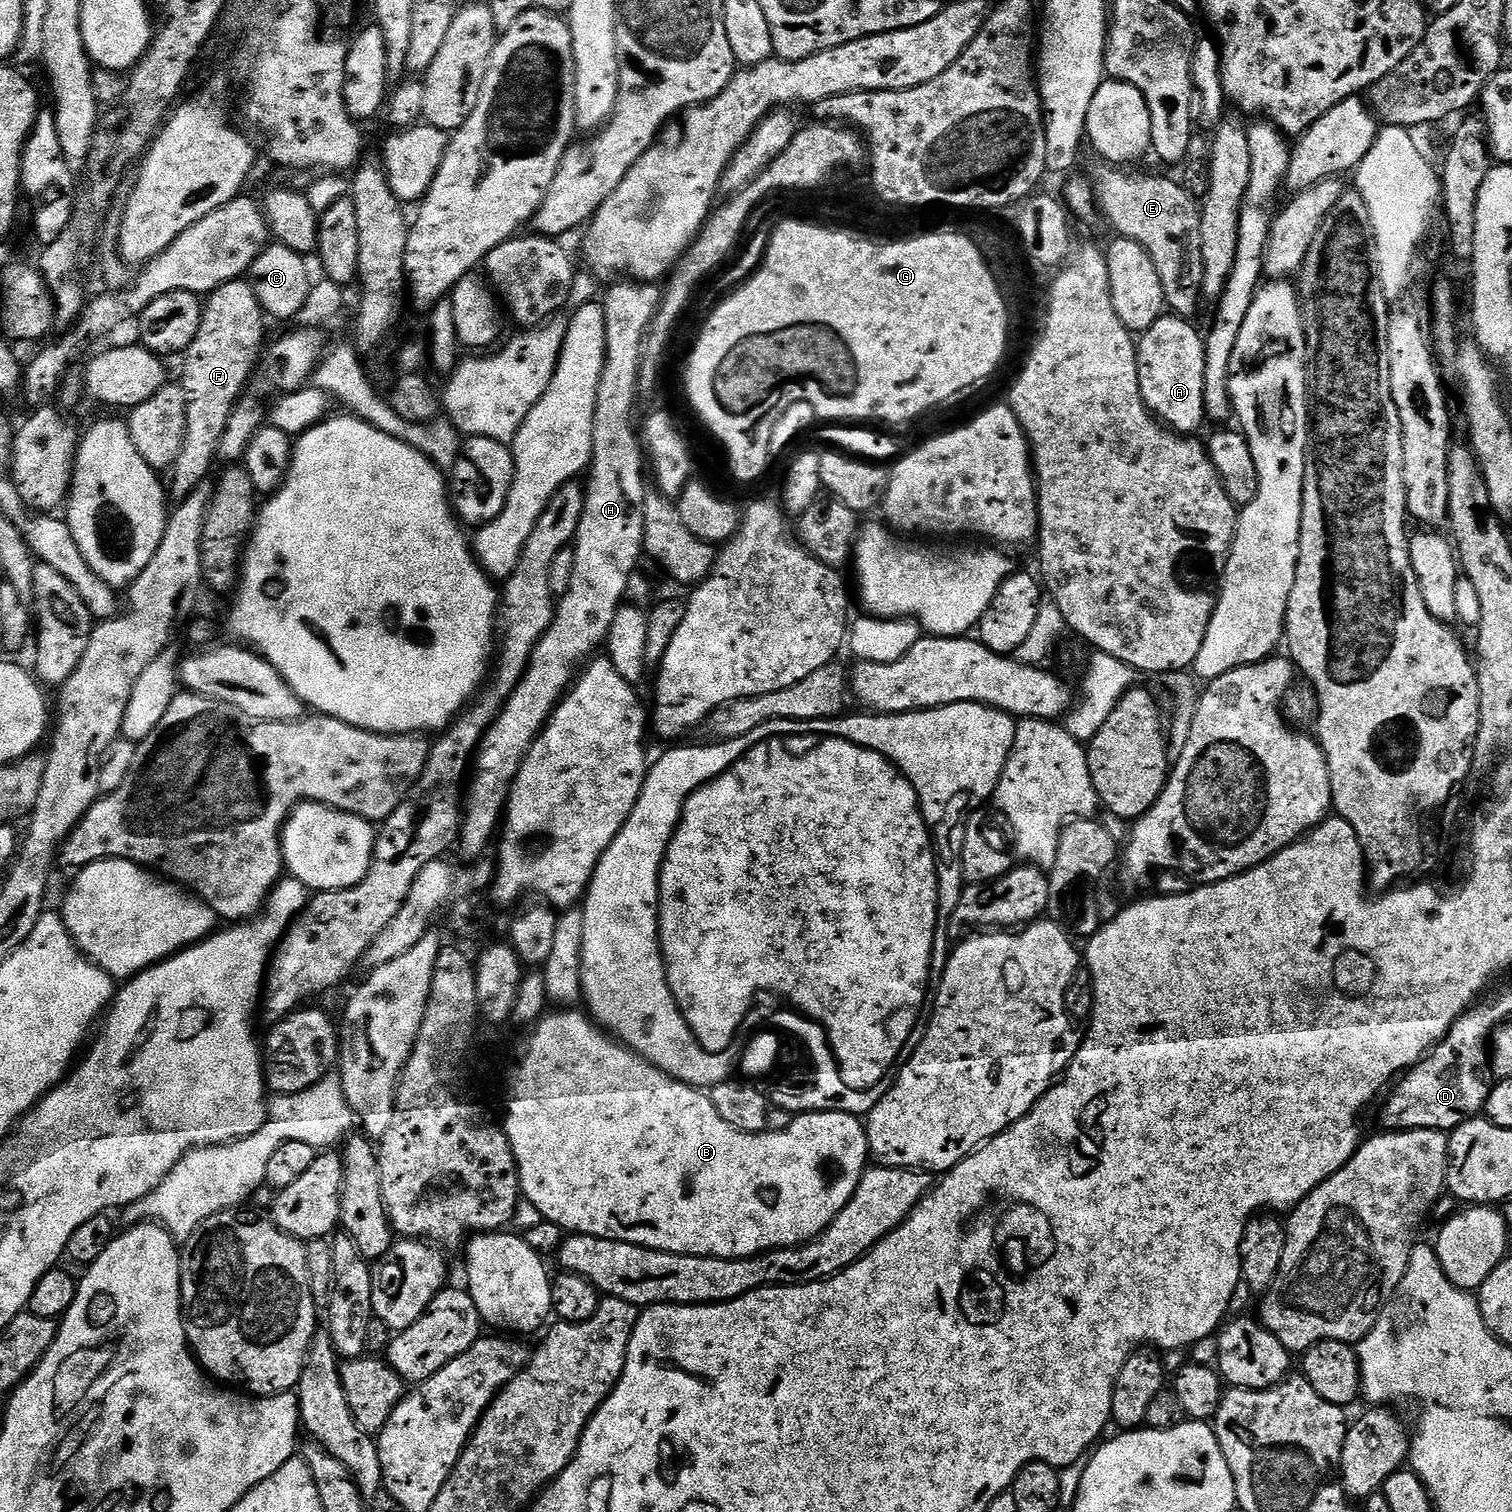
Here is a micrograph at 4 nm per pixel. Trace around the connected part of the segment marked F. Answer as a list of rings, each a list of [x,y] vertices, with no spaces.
[[[247,279],[231,280],[218,286],[212,292],[207,293],[203,305],[204,313],[202,322],[198,326],[198,334],[194,338],[194,342],[190,342],[188,349],[182,353],[182,360],[184,360],[182,387],[186,394],[184,449],[166,472],[166,492],[176,502],[184,500],[195,488],[201,487],[207,481],[204,479],[207,478],[212,463],[217,463],[220,443],[224,437],[226,426],[230,422],[232,409],[236,407],[236,401],[245,395],[244,387],[247,386],[251,376],[253,379],[258,368],[258,361],[262,356],[262,349],[266,344],[266,339],[264,340],[266,317],[254,294],[252,285]]]

